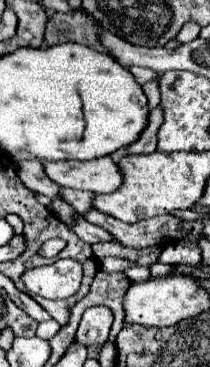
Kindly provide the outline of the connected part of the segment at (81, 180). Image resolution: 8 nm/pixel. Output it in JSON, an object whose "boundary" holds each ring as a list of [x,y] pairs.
{"boundary":[[[113,157],[95,161],[45,161],[45,173],[61,187],[87,189],[93,193],[113,193],[123,183],[123,173]]]}

